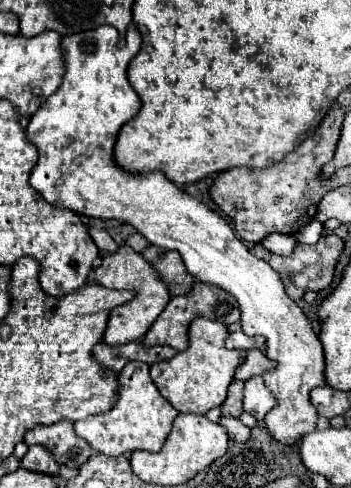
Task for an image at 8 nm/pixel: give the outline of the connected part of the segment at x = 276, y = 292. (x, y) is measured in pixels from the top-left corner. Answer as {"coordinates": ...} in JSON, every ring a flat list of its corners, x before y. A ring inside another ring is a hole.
{"coordinates":[[134,24,128,26,128,40,126,46,118,46,118,30,114,26,98,26,94,30,86,30,80,34,72,34,62,38,62,58,64,58,64,78,58,90,36,110,36,114,30,118,26,128,26,138,38,148,38,162,30,174,30,186,42,194,46,202,52,206,68,208,76,214,84,214,90,218,100,220,122,220,126,224,132,224,150,244,178,250,186,270,200,278,202,282,216,284,222,290,236,296,242,318,240,324,246,334,262,334,266,339,267,358,270,358,276,366,274,370,264,374,264,384,270,388,270,392,278,398,276,408,264,418,264,426,268,432,280,442,280,444,296,444,300,438,308,432,316,430,318,414,310,402,310,392,314,386,326,384,324,380,324,354,322,344,318,336,314,334,308,318,298,308,298,304,286,296,284,286,278,278,278,272,272,270,264,260,250,254,250,250,236,238,230,224,216,212,212,212,206,204,192,198,190,194,182,192,174,182,170,182,162,172,150,172,150,174,128,174,120,170,112,158,112,146,116,142,116,134,134,114,140,110,140,98,132,90,126,70,130,60,138,54,142,44,140,32]]}

